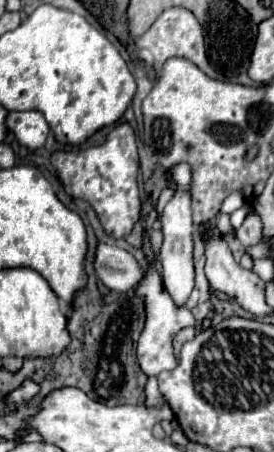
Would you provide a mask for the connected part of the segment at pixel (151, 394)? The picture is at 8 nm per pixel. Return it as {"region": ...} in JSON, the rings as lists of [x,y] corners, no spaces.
{"region":[[[149,377],[147,385],[145,385],[145,405],[147,407],[159,407],[163,403],[165,403],[165,399],[157,387],[157,377]]]}

